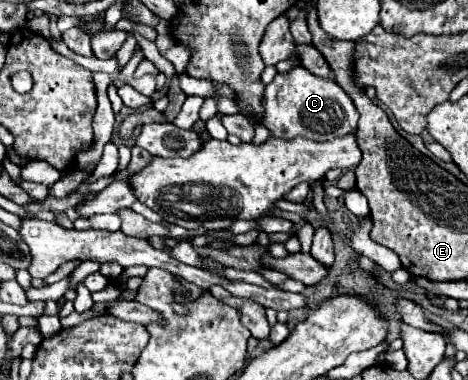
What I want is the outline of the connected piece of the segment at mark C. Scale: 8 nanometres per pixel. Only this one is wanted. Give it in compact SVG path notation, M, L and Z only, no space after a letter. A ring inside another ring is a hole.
M302 65L288 73L278 73L264 91L264 127L280 139L306 137L314 141L326 141L354 133L358 123L358 111L346 91L330 77L318 77L306 71Z

